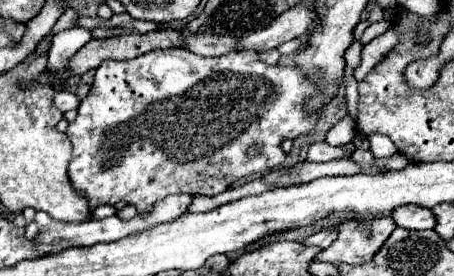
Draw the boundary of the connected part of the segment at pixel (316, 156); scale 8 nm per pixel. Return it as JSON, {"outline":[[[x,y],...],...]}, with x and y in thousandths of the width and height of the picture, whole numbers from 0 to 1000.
{"outline":[[[705,511],[681,533],[676,580],[689,587],[725,583],[747,569],[753,572],[760,562],[769,562],[782,547],[782,540],[784,533],[775,514],[767,518],[764,525],[733,533],[716,518],[716,511]]]}

